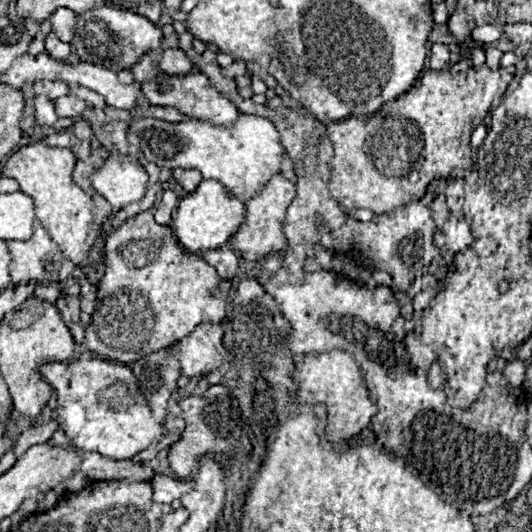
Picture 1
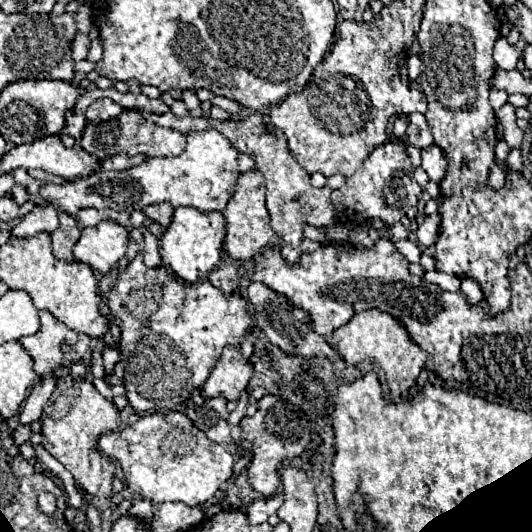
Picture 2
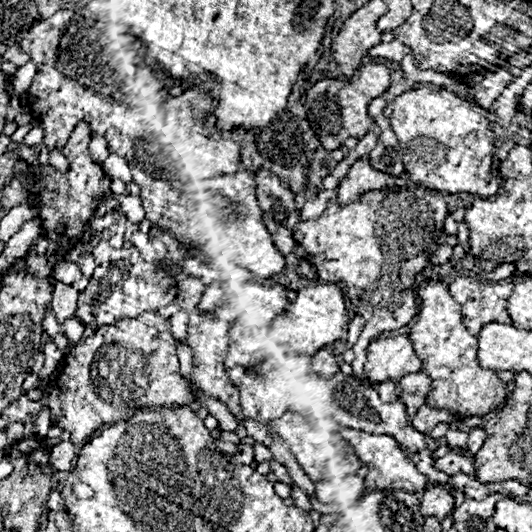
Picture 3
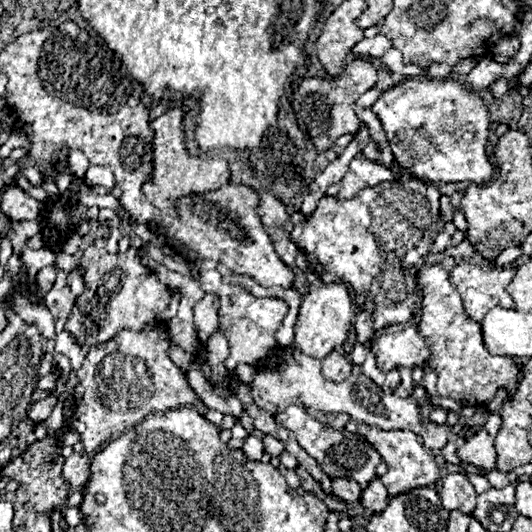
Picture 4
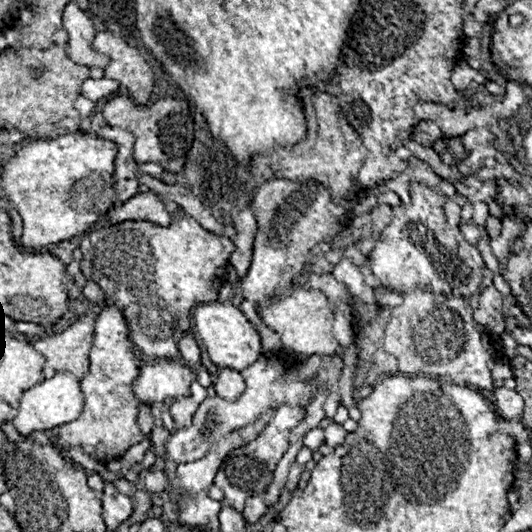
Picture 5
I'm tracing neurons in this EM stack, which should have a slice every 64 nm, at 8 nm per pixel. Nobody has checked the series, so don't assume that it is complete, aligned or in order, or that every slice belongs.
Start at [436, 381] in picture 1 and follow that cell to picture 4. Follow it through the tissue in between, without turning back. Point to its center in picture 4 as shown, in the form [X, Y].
[80, 162]

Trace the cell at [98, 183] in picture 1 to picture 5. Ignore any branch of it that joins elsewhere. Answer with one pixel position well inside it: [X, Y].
[155, 382]

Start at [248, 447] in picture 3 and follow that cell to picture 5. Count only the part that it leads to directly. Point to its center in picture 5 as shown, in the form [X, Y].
[335, 434]

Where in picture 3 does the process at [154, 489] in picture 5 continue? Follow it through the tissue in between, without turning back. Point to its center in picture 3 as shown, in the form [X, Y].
[283, 381]

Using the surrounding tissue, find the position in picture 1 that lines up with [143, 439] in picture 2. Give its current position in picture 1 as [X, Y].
[87, 380]

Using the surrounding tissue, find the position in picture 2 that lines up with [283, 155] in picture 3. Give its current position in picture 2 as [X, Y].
[303, 366]

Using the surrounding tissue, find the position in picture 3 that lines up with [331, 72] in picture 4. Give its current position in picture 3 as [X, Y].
[344, 71]

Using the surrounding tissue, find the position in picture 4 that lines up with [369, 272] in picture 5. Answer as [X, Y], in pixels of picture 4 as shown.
[169, 303]

